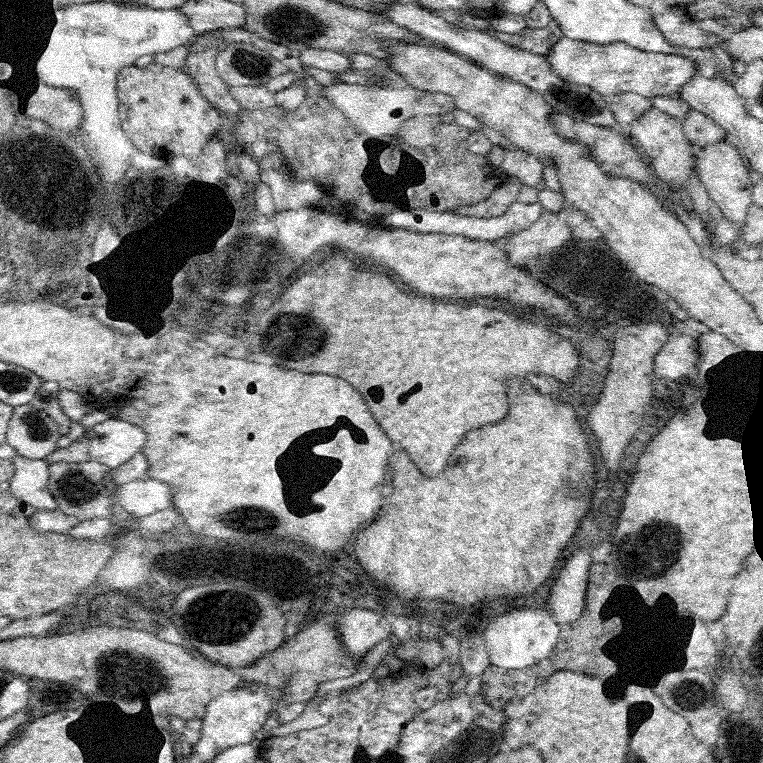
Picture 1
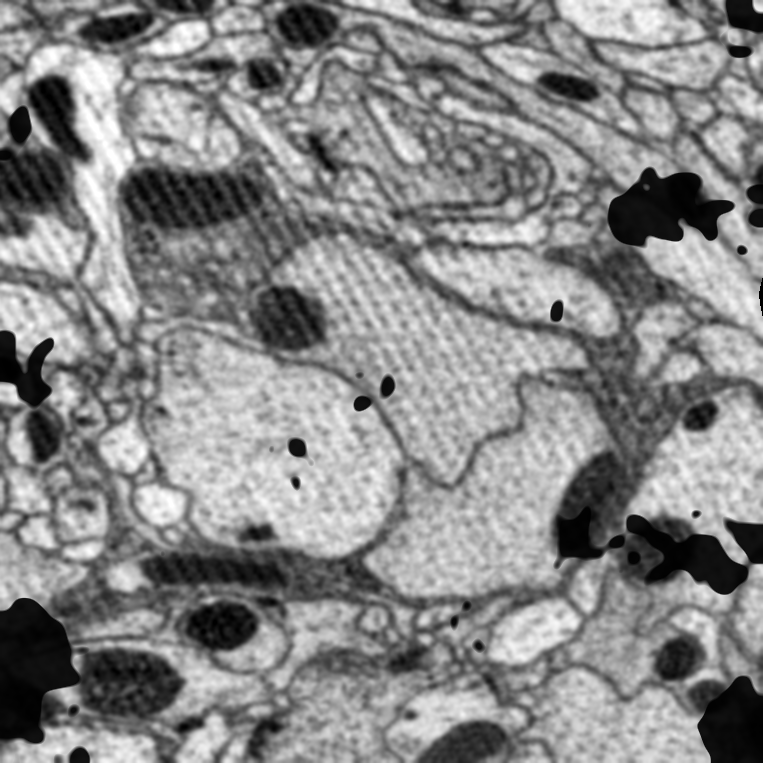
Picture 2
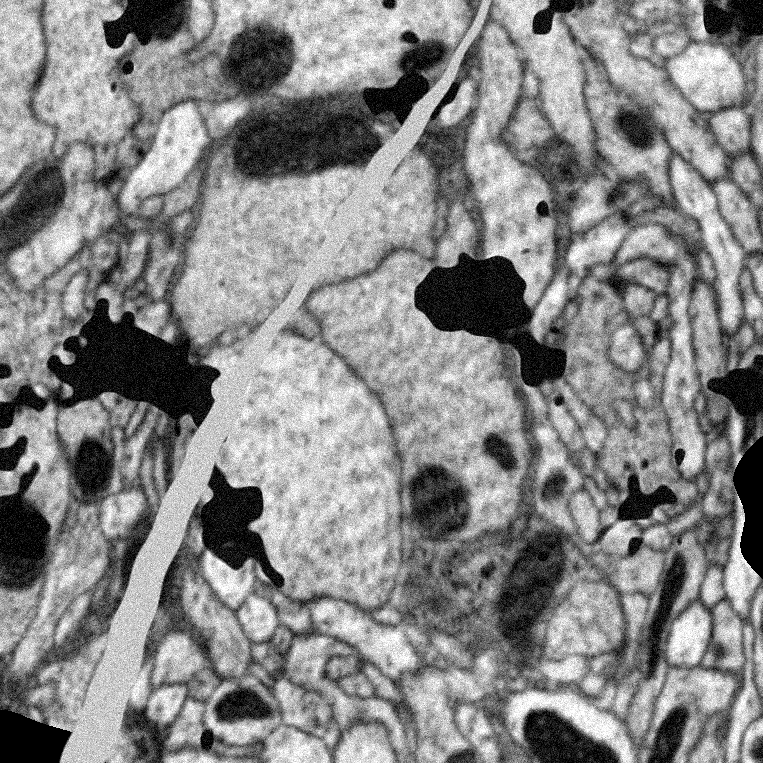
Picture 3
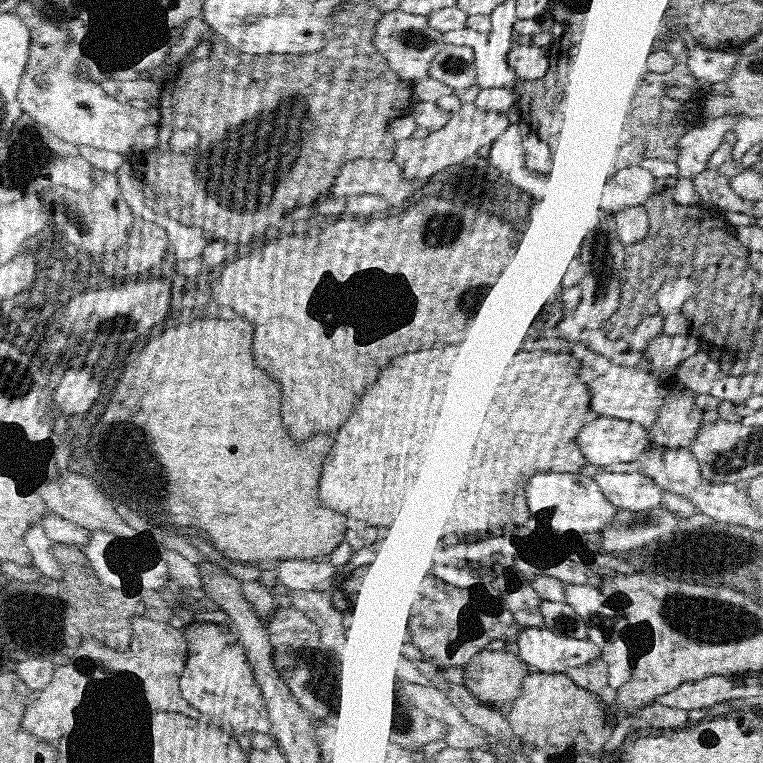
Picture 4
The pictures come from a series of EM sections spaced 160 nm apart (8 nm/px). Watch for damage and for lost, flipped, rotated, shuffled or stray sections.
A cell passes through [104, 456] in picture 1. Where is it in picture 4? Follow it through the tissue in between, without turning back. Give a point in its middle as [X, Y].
[632, 492]

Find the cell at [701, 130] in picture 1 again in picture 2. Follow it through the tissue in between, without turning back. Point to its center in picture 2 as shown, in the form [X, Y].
[692, 105]

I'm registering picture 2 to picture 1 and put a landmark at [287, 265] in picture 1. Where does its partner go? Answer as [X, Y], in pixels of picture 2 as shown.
[291, 245]

